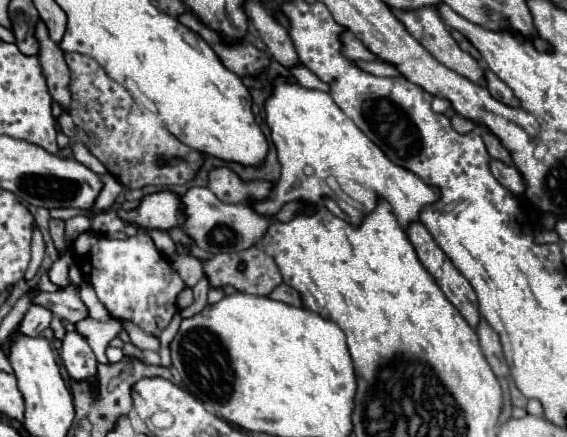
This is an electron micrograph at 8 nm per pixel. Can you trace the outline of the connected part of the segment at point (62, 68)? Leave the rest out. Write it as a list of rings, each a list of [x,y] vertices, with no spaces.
[[[41,22],[37,24],[35,36],[37,36],[39,44],[41,44],[39,60],[41,60],[41,66],[43,66],[43,74],[47,78],[49,92],[51,92],[53,100],[63,110],[67,110],[69,108],[69,102],[71,102],[71,92],[69,92],[69,68],[67,68],[67,62],[63,58],[63,52],[49,38],[49,34],[47,34],[45,26],[41,26]]]

